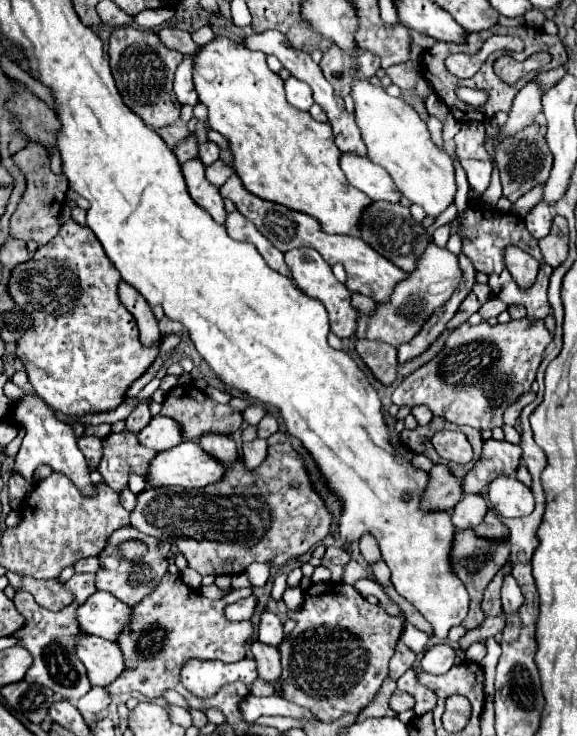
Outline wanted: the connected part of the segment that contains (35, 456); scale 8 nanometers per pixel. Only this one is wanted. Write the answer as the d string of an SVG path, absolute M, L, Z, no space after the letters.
M36 393L22 395L20 401L18 401L18 405L14 405L10 419L16 425L24 427L24 431L26 431L24 441L22 441L22 447L16 453L16 467L14 467L14 471L22 473L22 477L26 477L30 481L34 469L38 465L44 465L46 463L54 471L64 473L76 485L76 489L80 489L80 493L84 493L84 497L96 497L98 489L90 481L90 469L86 465L86 459L84 459L82 451L76 445L76 435L74 435L72 427L66 425L66 423L62 423L62 421L58 421L56 413Z

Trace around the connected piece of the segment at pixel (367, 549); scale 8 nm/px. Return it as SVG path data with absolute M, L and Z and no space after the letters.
M364 533L360 537L360 553L364 555L364 559L372 565L374 561L380 559L380 549L376 545L376 539L370 535L370 533Z

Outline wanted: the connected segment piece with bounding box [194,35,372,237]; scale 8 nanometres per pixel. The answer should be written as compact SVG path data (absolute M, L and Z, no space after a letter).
M218 35L194 57L194 85L200 101L208 107L210 127L230 141L236 175L250 193L314 217L324 233L360 237L360 229L356 229L356 225L360 225L360 213L364 211L364 205L372 203L370 197L356 191L346 181L340 169L340 151L334 145L332 127L328 123L314 121L308 111L298 111L296 107L288 105L284 81L280 75L268 69L264 53L250 51L228 37Z

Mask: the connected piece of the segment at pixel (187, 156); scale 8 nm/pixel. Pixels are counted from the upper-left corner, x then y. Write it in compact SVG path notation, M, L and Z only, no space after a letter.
M188 135L186 139L178 141L174 147L172 147L174 155L178 157L178 163L184 165L186 161L190 161L192 157L198 157L198 141L196 141L196 135Z

